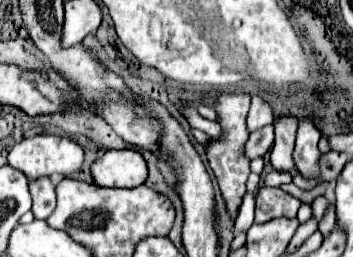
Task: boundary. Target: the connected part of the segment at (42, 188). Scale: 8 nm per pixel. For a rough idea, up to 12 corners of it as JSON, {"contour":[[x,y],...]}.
{"contour":[[51,178],[29,182],[33,214],[47,220],[55,210],[55,184]]}

